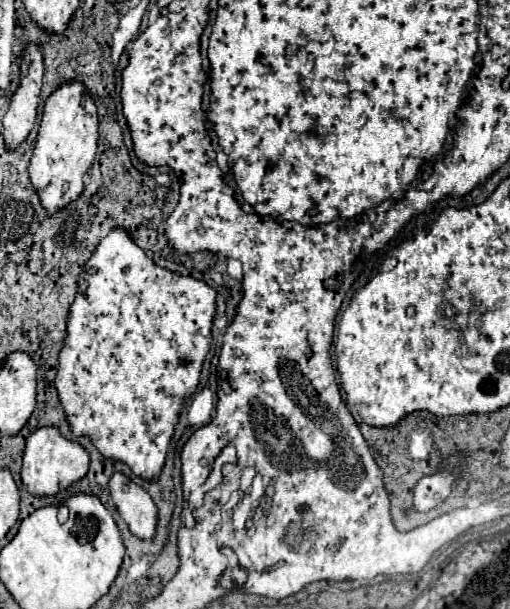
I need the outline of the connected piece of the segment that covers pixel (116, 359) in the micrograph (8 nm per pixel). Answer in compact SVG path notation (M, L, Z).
M114 229L100 241L78 283L86 285L86 297L78 291L70 307L68 335L56 375L56 389L70 429L76 437L88 435L104 457L124 461L134 475L158 479L182 403L196 391L204 357L210 351L216 291L204 281L180 277L154 265L122 229Z

